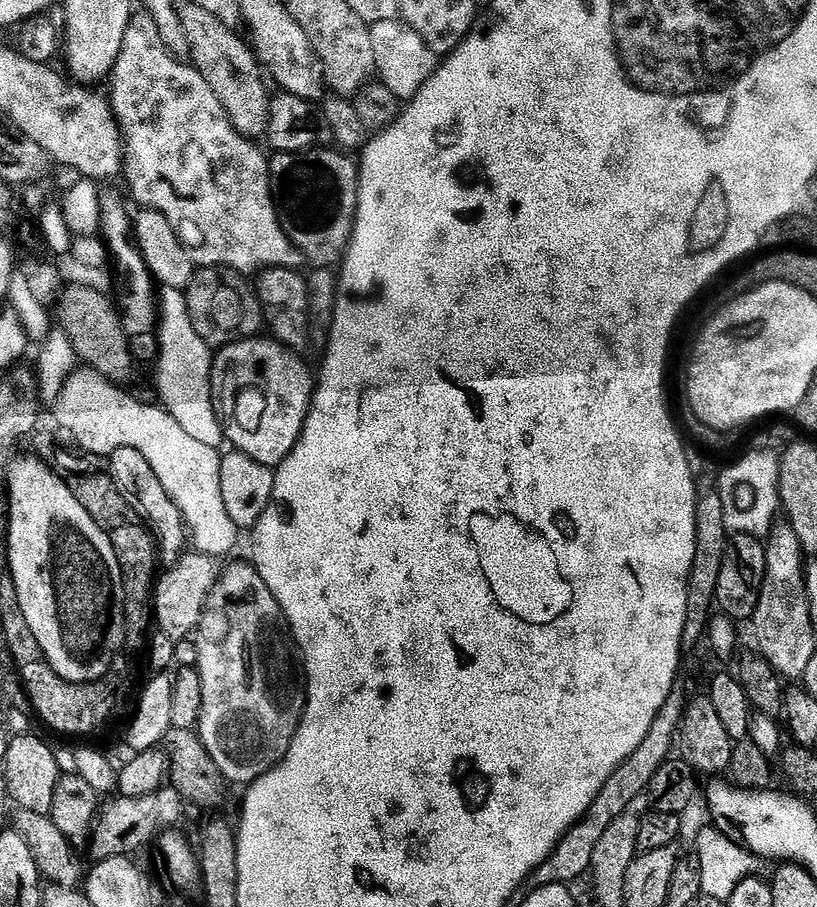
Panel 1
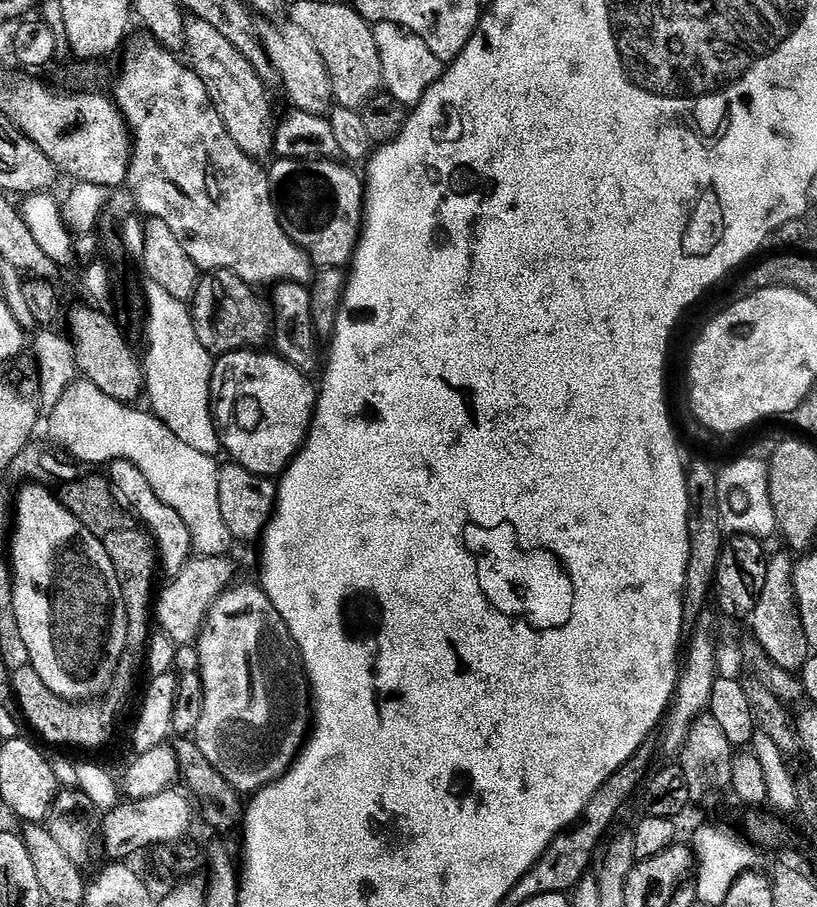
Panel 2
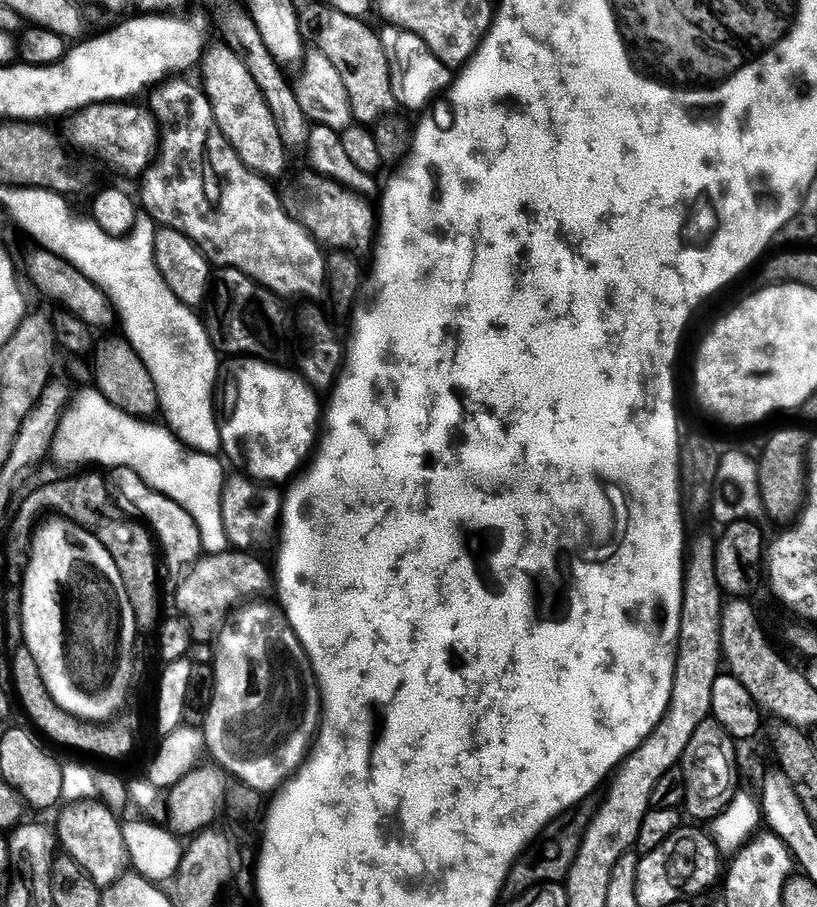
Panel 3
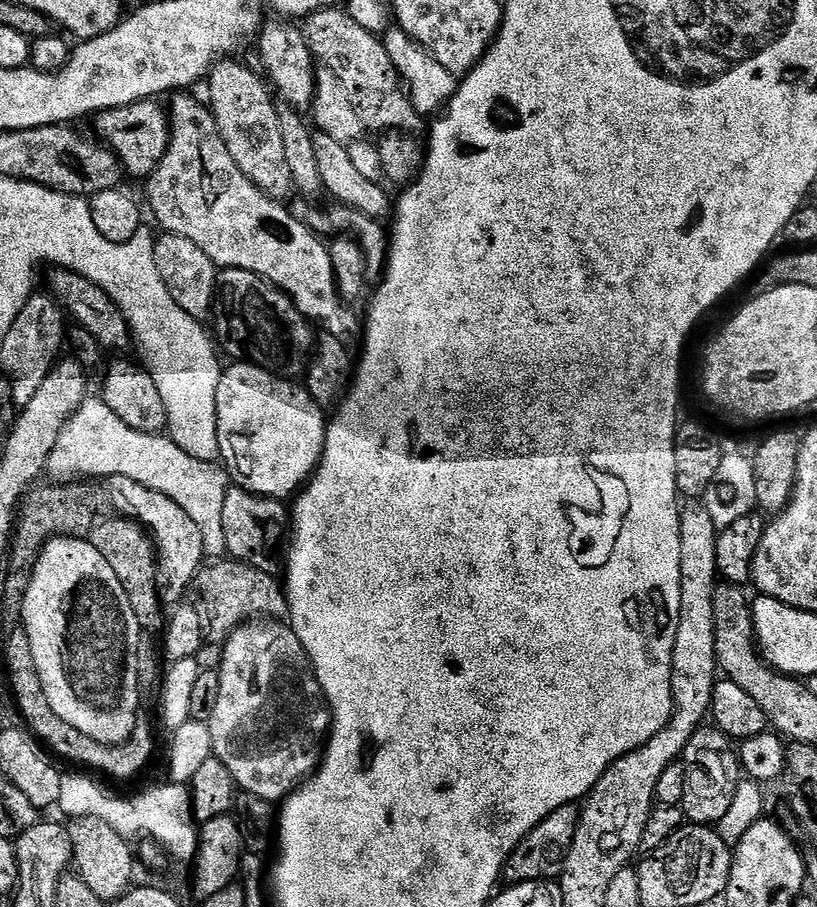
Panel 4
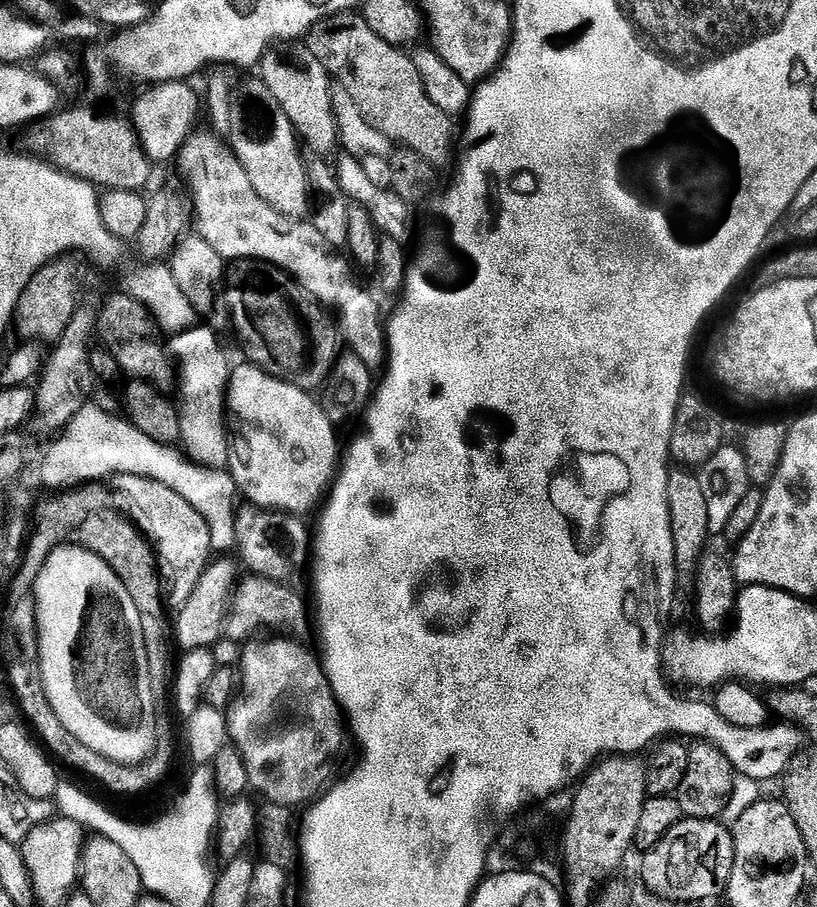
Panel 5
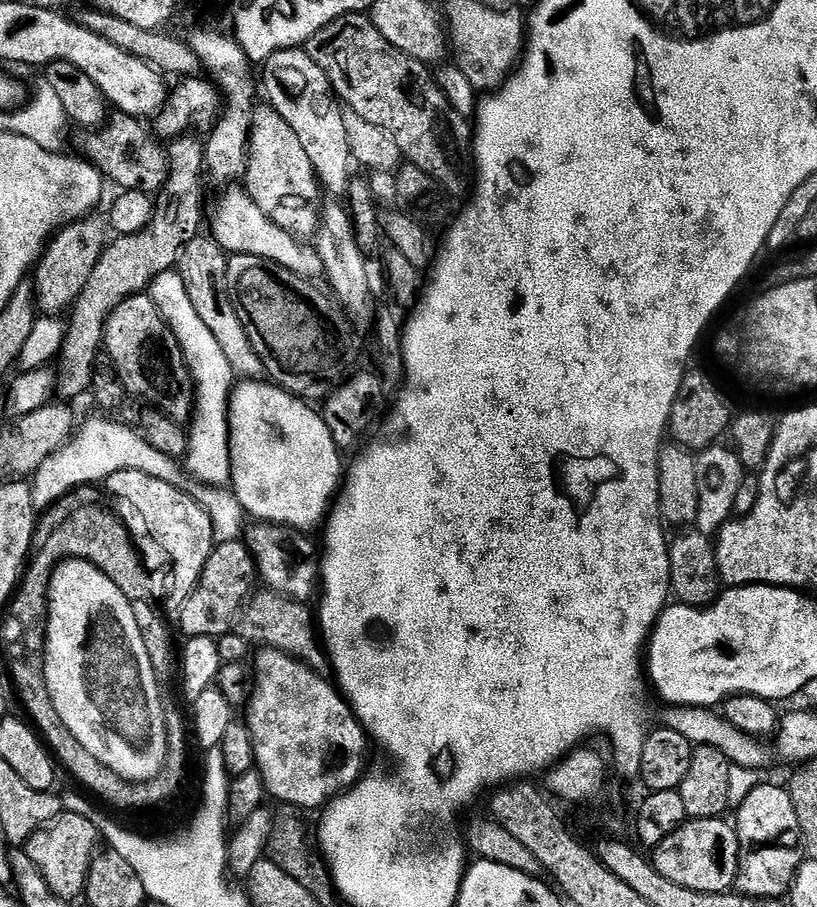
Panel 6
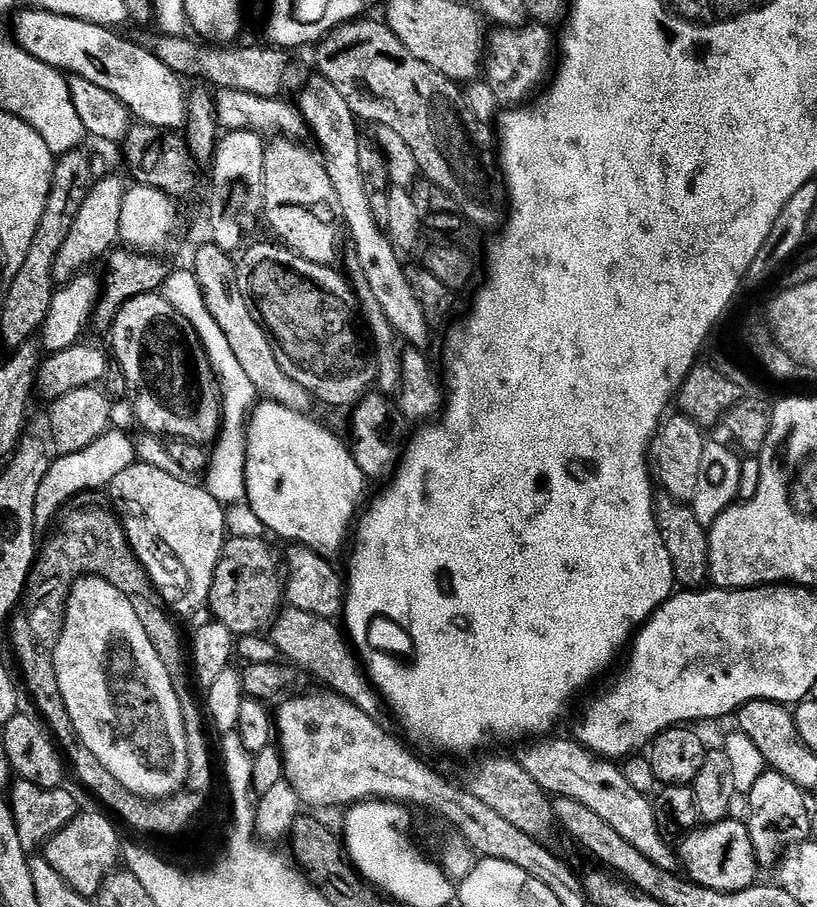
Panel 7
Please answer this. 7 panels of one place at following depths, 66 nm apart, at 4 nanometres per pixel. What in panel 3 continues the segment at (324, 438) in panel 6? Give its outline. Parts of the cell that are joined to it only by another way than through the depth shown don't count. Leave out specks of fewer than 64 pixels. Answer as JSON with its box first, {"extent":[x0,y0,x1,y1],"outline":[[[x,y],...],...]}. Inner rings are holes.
{"extent":[220,358,322,486],"outline":[[[240,358],[233,363],[236,364],[232,368],[236,397],[232,400],[232,413],[228,421],[225,419],[220,426],[220,446],[223,455],[228,455],[240,467],[237,469],[243,470],[254,480],[280,486],[283,480],[291,481],[301,471],[300,460],[307,461],[317,447],[318,429],[322,424],[322,400],[303,376],[268,363],[272,362],[264,358]]]}

